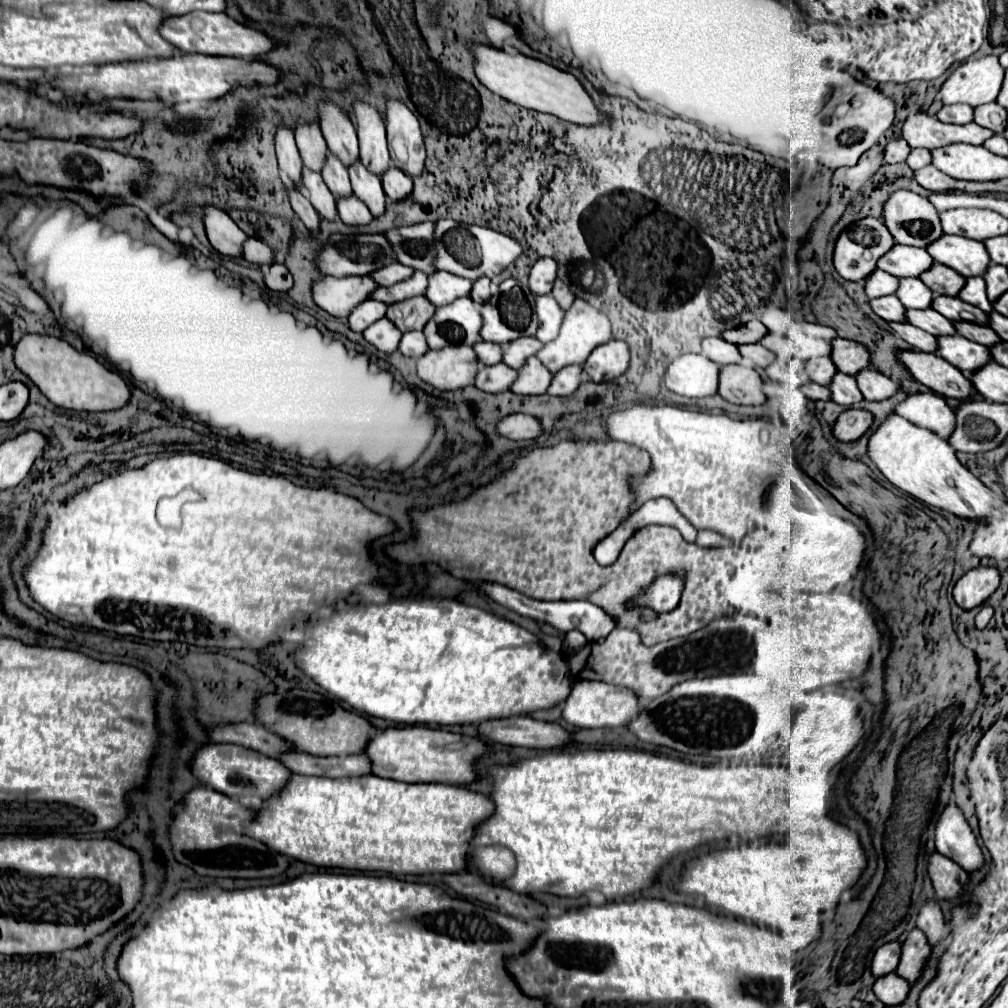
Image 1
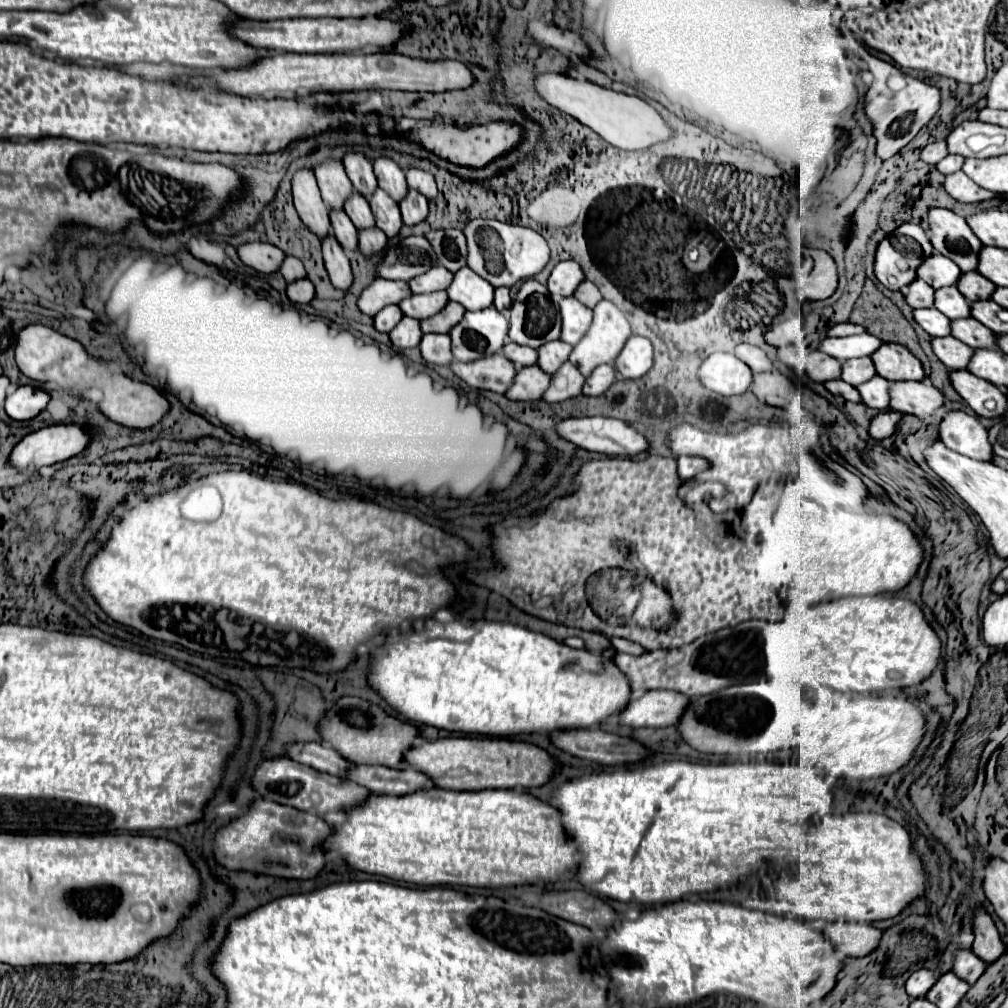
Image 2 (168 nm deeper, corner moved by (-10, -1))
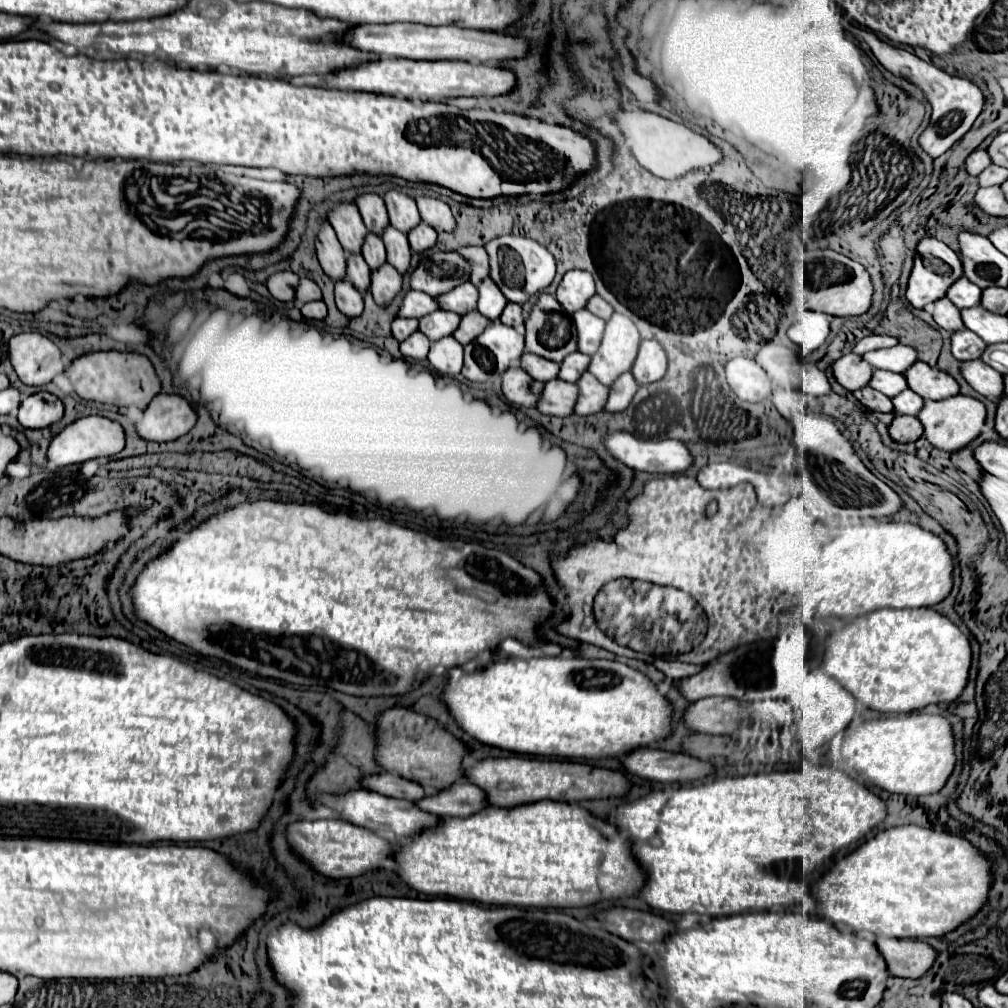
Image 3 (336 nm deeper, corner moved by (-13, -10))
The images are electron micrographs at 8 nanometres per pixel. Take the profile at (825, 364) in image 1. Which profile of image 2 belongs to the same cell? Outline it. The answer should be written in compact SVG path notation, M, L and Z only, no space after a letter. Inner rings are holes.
M860 357L860 359L848 359L842 361L842 373L840 379L850 383L850 385L860 385L862 381L868 381L870 377L874 377L874 363L870 361L870 357Z

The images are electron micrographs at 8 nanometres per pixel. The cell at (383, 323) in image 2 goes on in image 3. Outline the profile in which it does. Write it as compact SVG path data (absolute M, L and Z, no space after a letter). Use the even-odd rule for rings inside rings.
M397 318L397 320L393 322L391 330L393 330L393 336L395 336L399 342L403 342L405 338L409 338L413 332L419 330L419 320L417 320L417 318Z

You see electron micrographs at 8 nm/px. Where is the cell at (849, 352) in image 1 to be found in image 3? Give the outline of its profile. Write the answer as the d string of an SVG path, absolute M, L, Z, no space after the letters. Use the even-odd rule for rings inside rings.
M925 362L911 366L905 376L909 378L909 388L913 388L913 392L921 394L927 400L943 400L959 394L959 384L951 374L939 368L931 368Z

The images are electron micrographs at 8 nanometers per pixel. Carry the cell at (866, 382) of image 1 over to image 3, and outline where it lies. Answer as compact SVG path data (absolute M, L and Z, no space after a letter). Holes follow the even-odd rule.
M957 394L953 398L945 398L945 400L937 400L937 402L927 402L925 410L921 410L921 414L917 416L925 428L925 438L929 440L929 444L941 452L959 452L965 446L973 444L979 434L985 428L985 420L987 420L987 408L981 400L971 398L971 396L963 396Z

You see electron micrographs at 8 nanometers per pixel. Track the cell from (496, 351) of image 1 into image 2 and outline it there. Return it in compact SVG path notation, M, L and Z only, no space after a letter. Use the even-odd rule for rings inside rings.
M506 343L502 347L502 355L510 359L516 367L526 367L526 365L536 365L536 353L532 347L516 345L516 343Z

